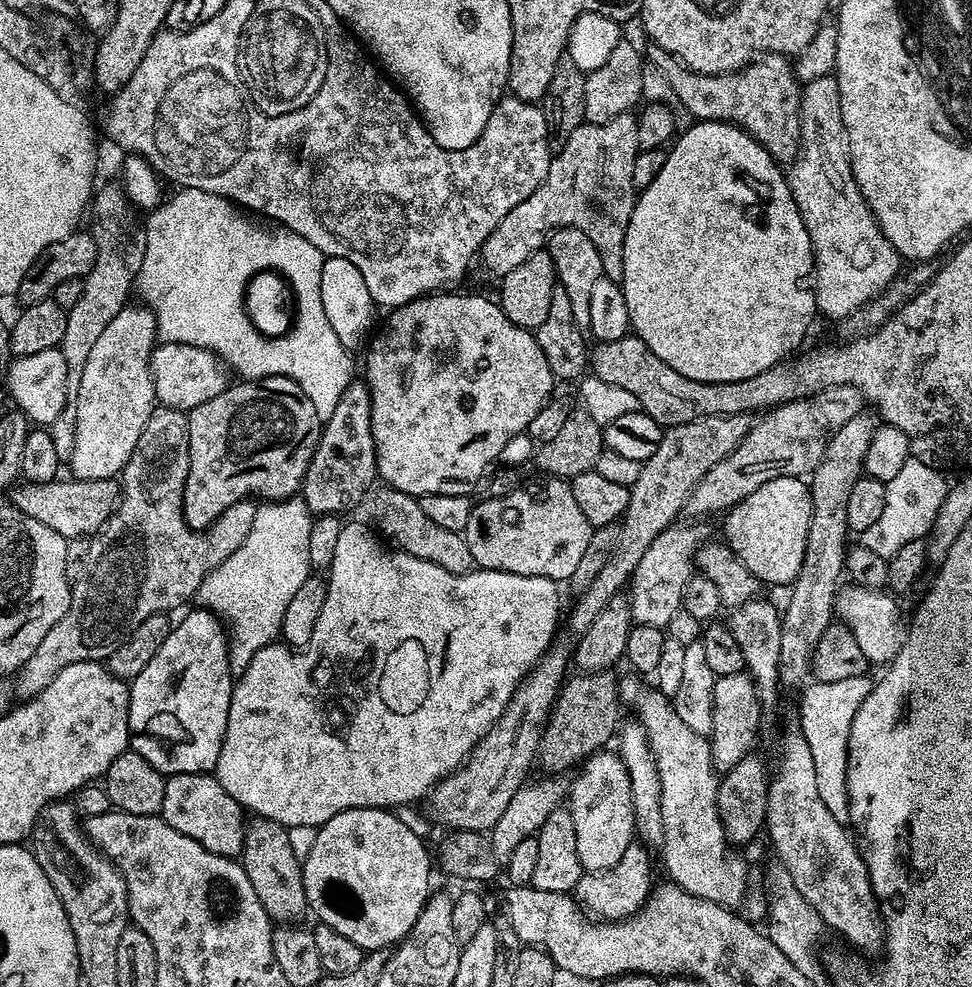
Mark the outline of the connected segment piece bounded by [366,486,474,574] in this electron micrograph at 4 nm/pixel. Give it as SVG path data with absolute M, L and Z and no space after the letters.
M380 486L367 497L367 504L375 531L401 552L414 554L414 558L422 558L426 562L434 562L434 566L442 566L442 570L450 570L450 574L473 571L470 546L466 546L463 535L454 530L445 530L443 526L430 522L430 518L426 518L426 513L422 511L417 497L397 488Z

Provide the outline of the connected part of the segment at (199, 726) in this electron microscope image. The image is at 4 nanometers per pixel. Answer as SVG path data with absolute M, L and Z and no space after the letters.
M201 606L197 607L196 610L197 612L186 613L177 624L175 621L169 627L166 642L162 642L162 646L158 646L158 654L154 654L154 658L150 658L150 662L146 662L146 670L142 670L142 674L138 674L132 679L128 690L128 730L131 733L131 751L142 754L150 761L159 762L162 765L163 771L168 774L175 774L177 772L211 773L216 767L218 754L222 750L222 742L226 734L226 718L230 714L230 698L232 697L234 675L231 672L231 662L228 657L229 633L226 631L221 618L215 613Z

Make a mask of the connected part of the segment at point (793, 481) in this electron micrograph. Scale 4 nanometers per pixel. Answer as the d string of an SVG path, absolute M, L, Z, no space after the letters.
M801 477L774 478L774 482L758 486L754 494L746 494L742 502L728 509L723 517L723 539L761 585L790 586L802 570L811 513L812 496L808 492L808 484Z

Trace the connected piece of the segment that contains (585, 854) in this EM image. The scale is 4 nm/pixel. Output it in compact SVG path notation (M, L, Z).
M608 751L593 752L575 773L576 781L570 784L570 811L574 818L574 838L578 838L578 858L585 873L605 872L607 868L614 867L622 858L622 854L626 854L636 836L630 774L619 755L615 751Z

